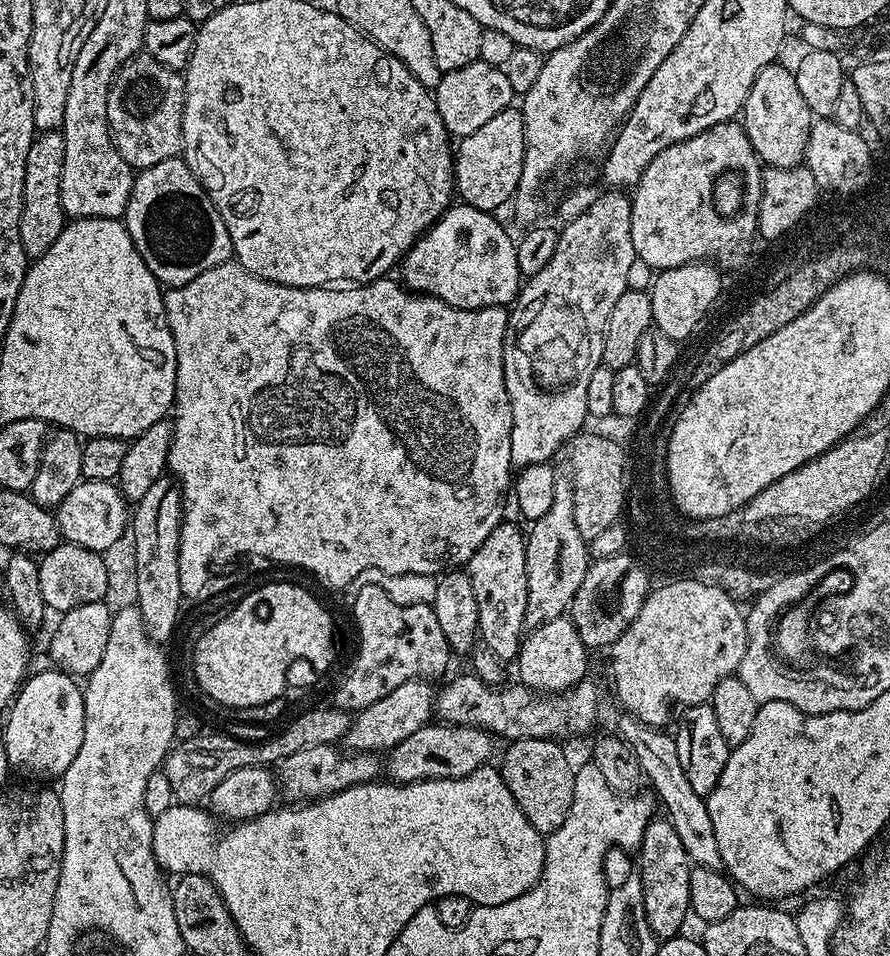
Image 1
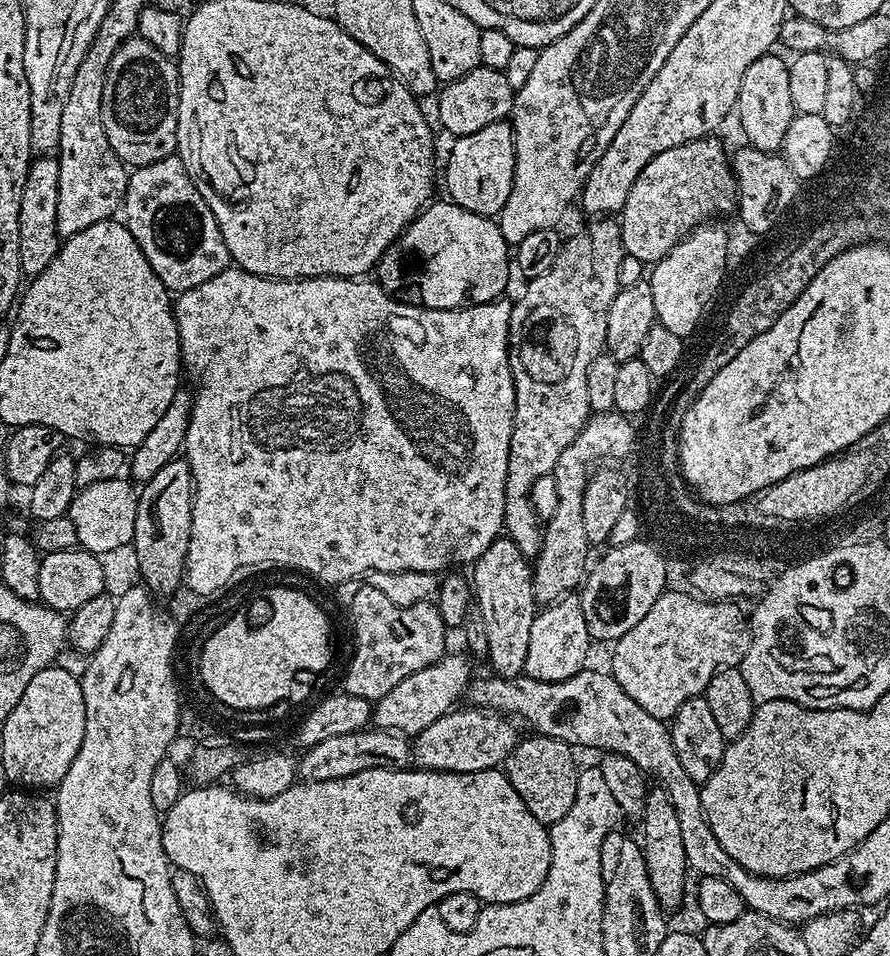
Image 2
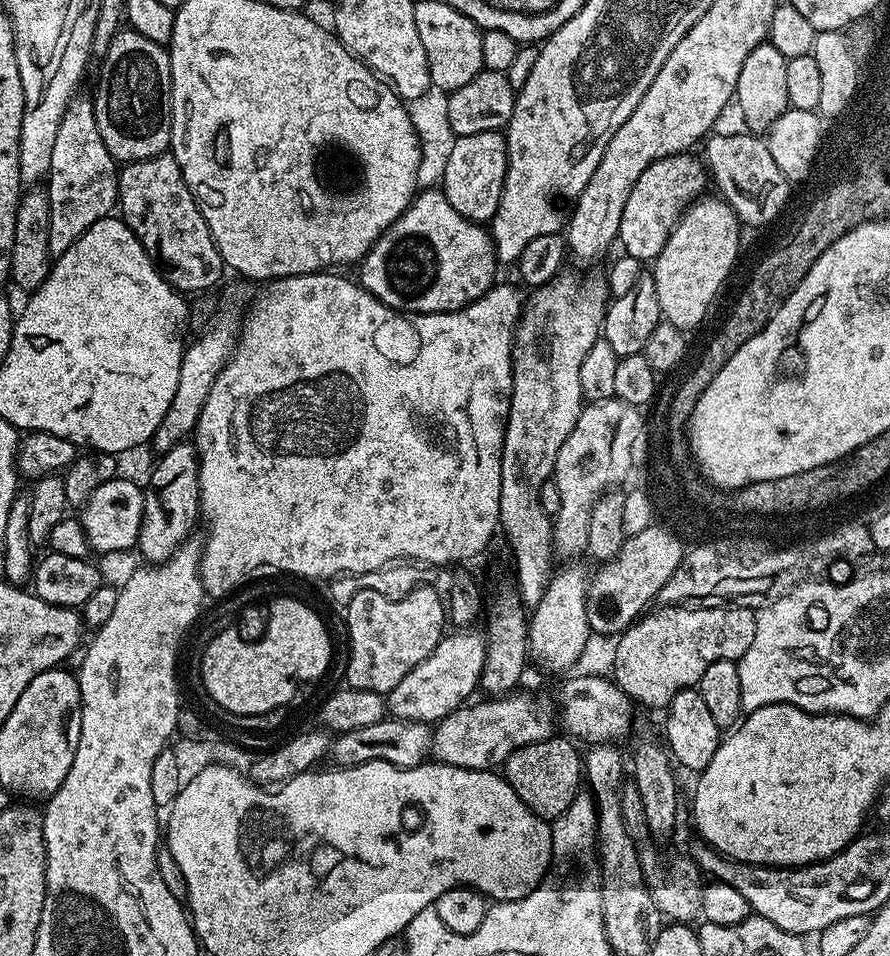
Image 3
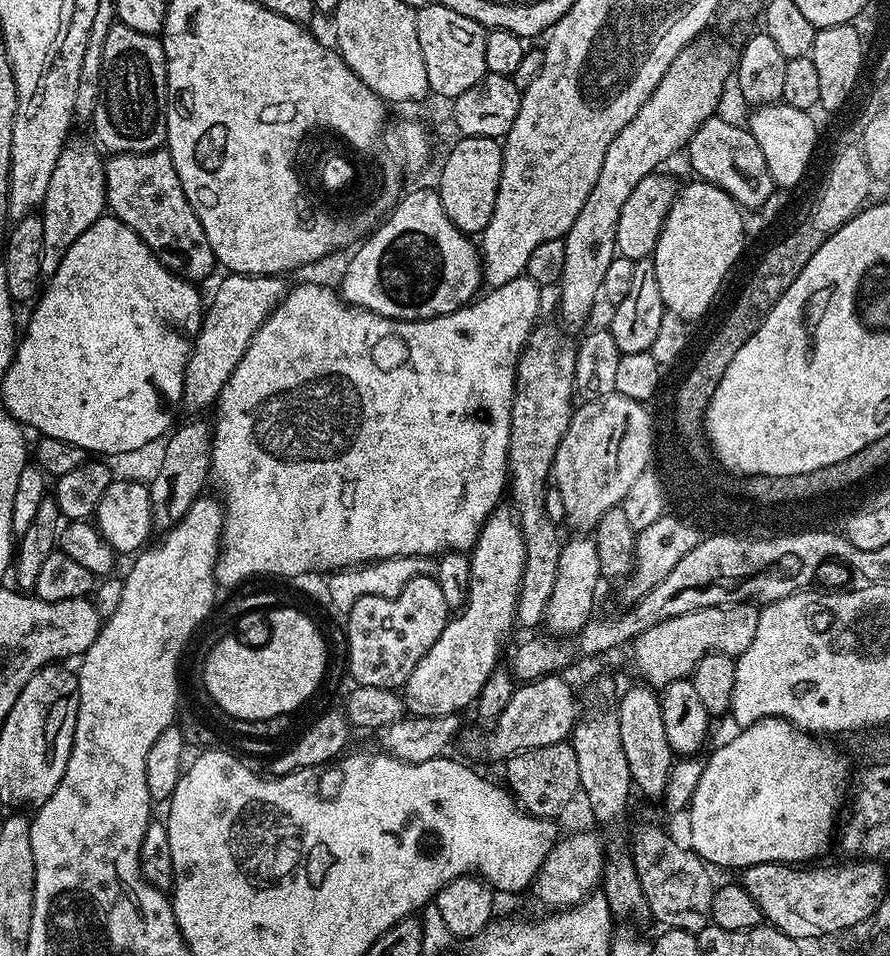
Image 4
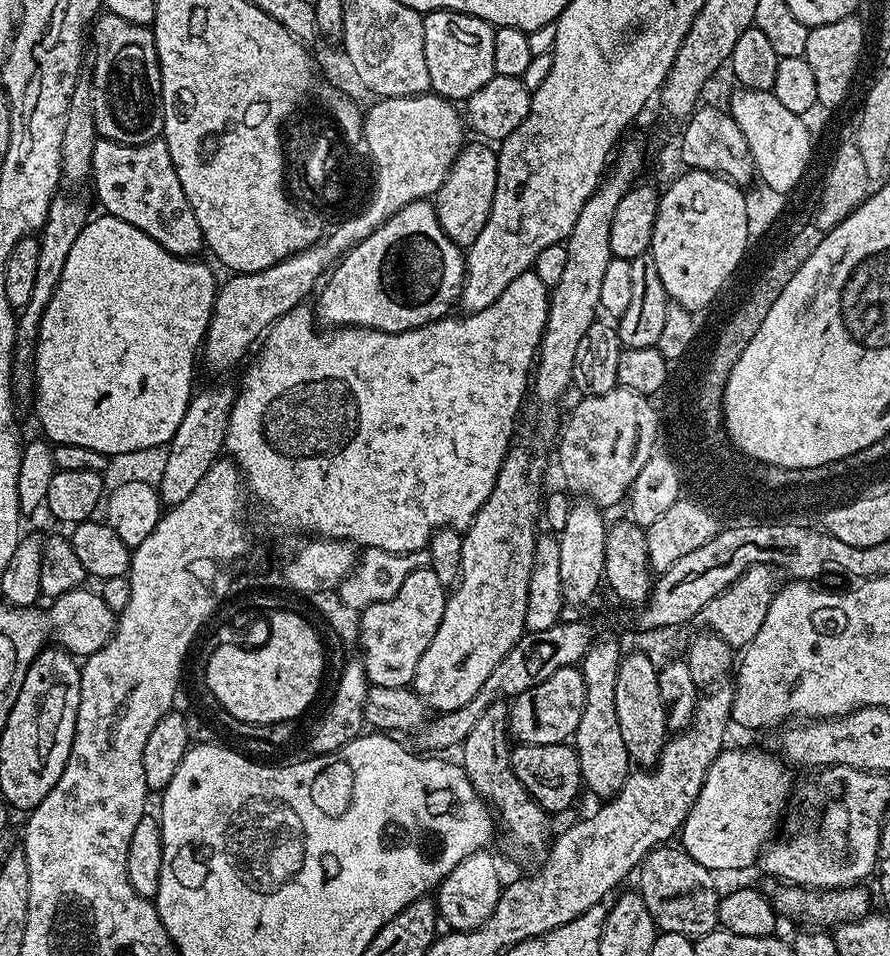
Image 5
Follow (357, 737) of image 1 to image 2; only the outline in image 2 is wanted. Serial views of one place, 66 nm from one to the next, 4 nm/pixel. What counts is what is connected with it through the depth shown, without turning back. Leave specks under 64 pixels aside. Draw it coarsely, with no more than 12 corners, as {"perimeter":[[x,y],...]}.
{"perimeter":[[445,654],[375,701],[371,723],[414,738],[461,703],[467,662]]}

